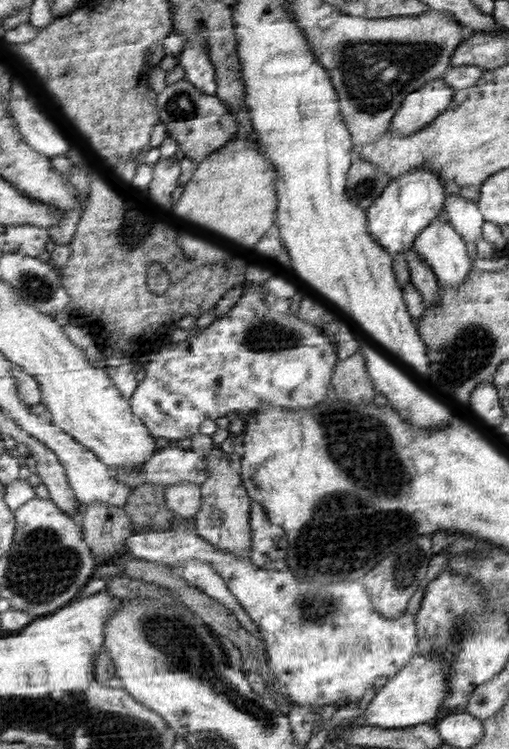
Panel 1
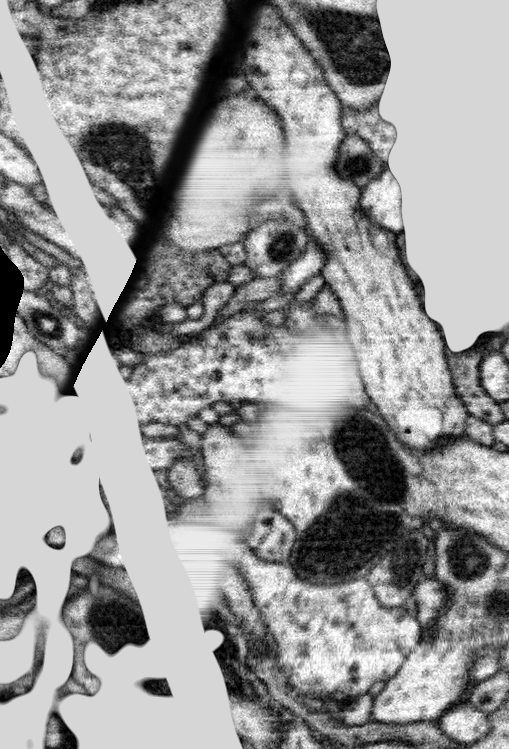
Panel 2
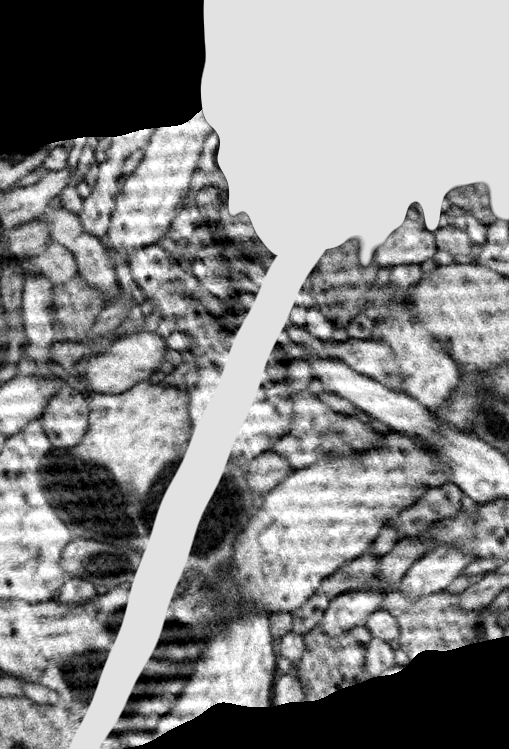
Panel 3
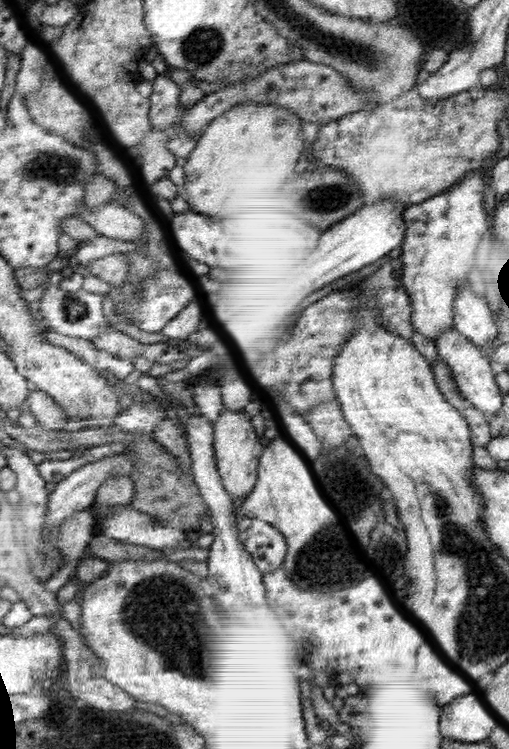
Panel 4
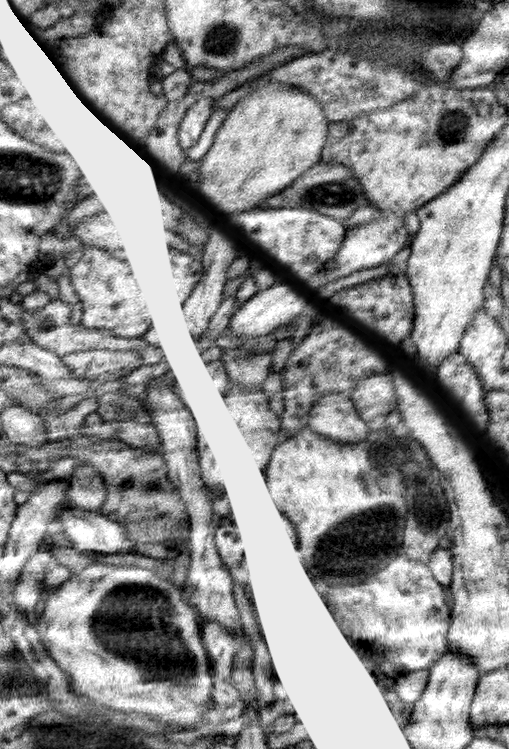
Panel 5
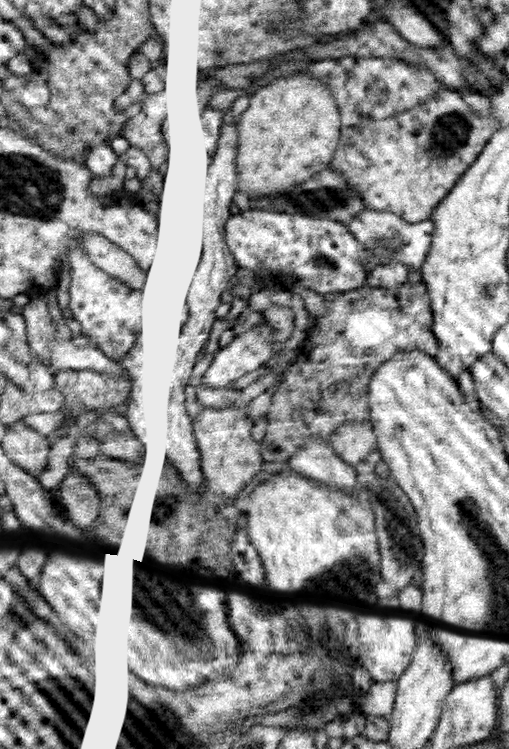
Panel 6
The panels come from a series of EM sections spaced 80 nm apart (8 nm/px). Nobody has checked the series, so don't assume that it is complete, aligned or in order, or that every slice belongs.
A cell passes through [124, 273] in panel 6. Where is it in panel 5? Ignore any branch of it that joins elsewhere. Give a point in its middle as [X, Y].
[103, 229]

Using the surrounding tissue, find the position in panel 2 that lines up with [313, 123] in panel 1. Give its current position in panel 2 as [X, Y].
[303, 93]

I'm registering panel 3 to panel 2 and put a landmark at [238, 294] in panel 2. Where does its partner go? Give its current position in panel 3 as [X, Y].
[322, 343]

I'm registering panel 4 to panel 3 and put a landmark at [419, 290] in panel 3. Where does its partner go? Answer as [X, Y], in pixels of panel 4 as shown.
[195, 218]

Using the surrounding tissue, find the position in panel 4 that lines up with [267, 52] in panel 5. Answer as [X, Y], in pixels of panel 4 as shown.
[249, 56]

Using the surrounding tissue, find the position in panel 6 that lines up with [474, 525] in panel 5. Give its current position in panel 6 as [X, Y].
[449, 570]

